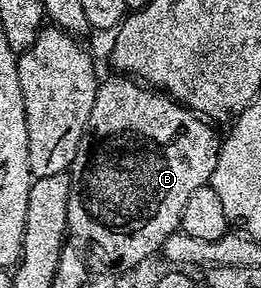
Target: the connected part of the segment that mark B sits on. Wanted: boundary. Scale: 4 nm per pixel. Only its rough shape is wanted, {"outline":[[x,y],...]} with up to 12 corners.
{"outline":[[129,75],[98,84],[67,237],[134,269],[180,230],[221,149]]}

